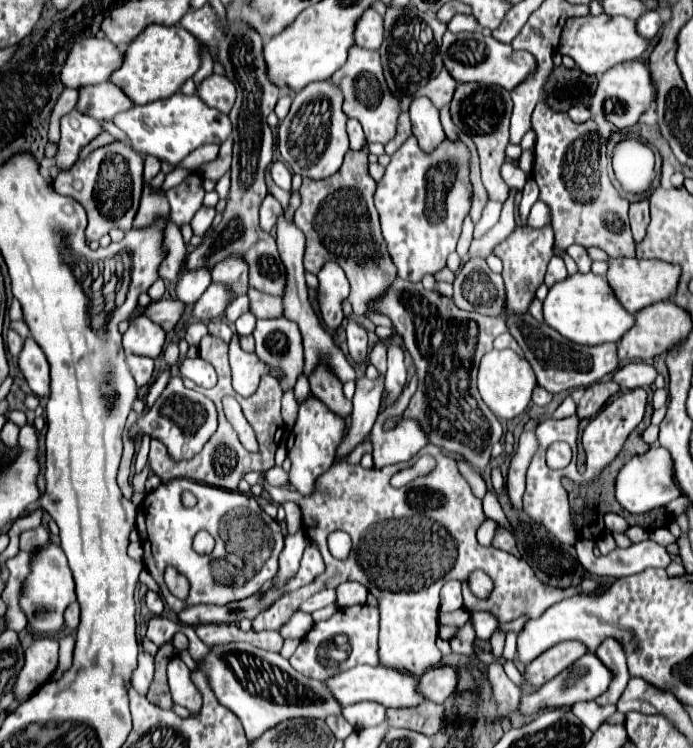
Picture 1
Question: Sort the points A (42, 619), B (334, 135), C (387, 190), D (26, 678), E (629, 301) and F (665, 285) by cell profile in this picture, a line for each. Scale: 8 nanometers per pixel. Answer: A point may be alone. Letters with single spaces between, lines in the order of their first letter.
A
B
C
D
E F

